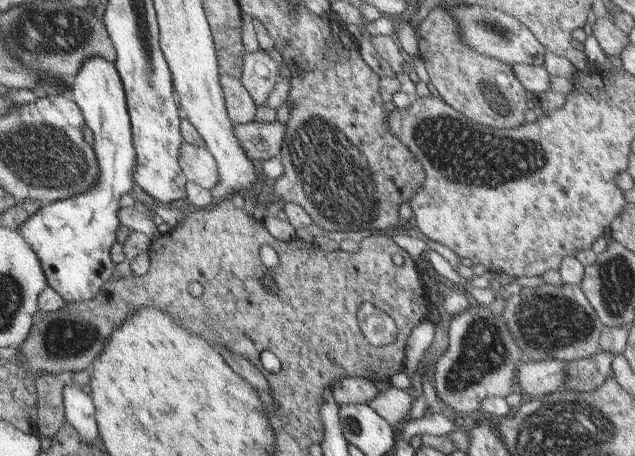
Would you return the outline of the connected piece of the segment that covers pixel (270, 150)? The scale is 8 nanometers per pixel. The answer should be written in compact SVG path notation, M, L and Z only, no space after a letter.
M259 122L236 124L235 134L241 140L247 156L251 160L264 160L279 157L287 122Z

